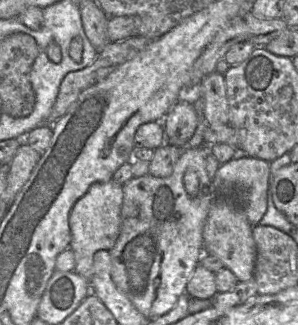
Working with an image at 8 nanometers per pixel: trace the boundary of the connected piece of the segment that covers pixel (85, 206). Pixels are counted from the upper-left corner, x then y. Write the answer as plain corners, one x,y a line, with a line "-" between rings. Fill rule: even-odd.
112,179
92,184
70,211
70,249
73,251
76,260
74,271
88,281
93,275
94,254
99,250
109,251
116,243
121,227
122,202
123,185

